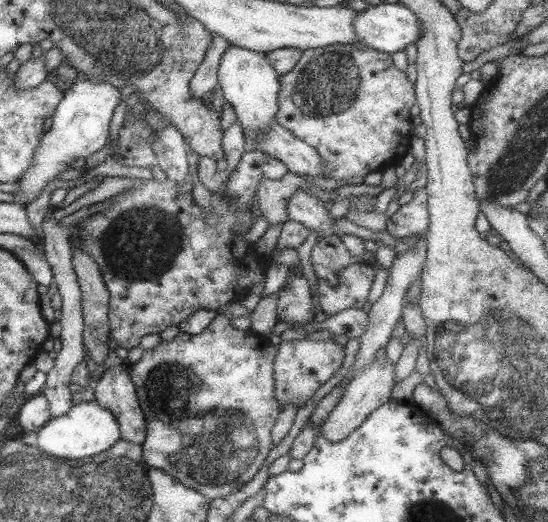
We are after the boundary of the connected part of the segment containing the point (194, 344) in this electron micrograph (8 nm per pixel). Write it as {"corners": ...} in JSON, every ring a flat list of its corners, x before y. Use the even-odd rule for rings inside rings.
{"corners":[[218,313,202,333,191,335,180,332,172,341,161,341,155,348,143,351,141,359,136,364,129,365,129,368,131,379,136,385,136,392,146,417,147,438,142,444,145,464,148,464,151,468,161,469,172,474,177,480,181,481,181,484,196,489,197,492,204,493,210,499,232,495,251,482,259,474,260,468,265,464,265,459,268,458,267,454,271,450,273,428,277,416,280,416,280,414,277,414,277,402,273,398,273,360,276,360,275,354,278,354,278,350,279,348,269,344,267,338,265,338,265,344,263,344,259,334,249,336,247,331,237,329,231,323,230,315],[181,418,185,418,189,424,183,426]]}

